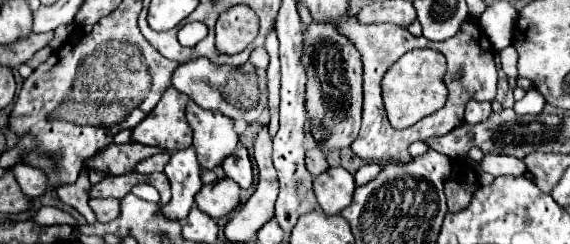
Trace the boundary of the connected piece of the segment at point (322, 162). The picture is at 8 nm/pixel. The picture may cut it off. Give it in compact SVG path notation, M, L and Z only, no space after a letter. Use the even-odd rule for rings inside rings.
M319 147L307 149L307 153L305 153L305 165L307 165L307 171L309 171L313 177L321 175L321 173L329 167L329 165L327 165L327 159L325 159L325 155L323 155L323 151L321 151Z

